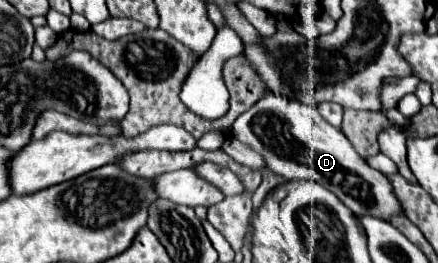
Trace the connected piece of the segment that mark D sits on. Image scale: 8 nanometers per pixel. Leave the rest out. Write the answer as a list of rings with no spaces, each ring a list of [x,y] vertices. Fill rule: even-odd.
[[[264,91],[264,95],[248,111],[238,115],[232,125],[232,135],[256,151],[270,171],[282,175],[284,179],[322,183],[356,215],[372,215],[386,221],[396,215],[404,215],[390,179],[384,173],[368,167],[346,135],[340,129],[330,127],[316,107],[288,99],[274,91]]]

